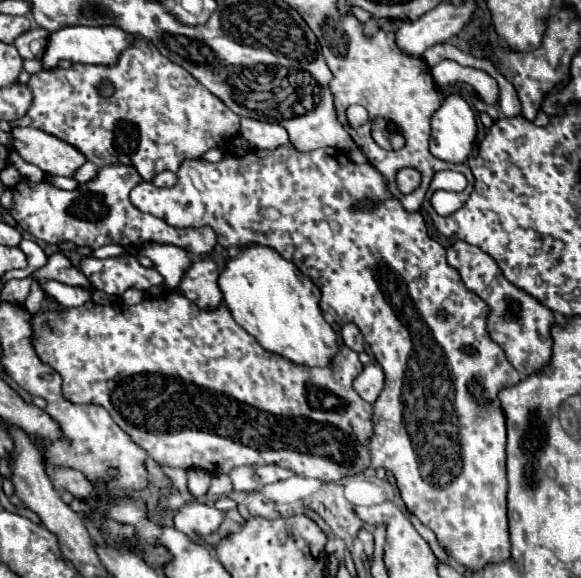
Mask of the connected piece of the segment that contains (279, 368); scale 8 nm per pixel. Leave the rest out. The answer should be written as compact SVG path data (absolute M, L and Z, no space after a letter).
M164 293L160 297L146 297L138 305L96 305L92 301L72 307L72 309L56 309L56 311L40 311L30 317L32 325L32 345L40 357L42 363L50 365L54 371L60 373L64 381L64 397L72 403L100 403L108 409L112 419L132 437L134 443L138 443L156 463L180 467L180 469L204 469L204 471L218 471L218 473L230 473L238 465L266 465L276 463L280 467L292 469L296 475L302 477L316 477L322 481L340 481L350 475L358 475L364 469L370 467L370 455L368 455L368 439L372 439L372 405L364 403L360 395L356 395L352 387L352 379L360 375L364 365L358 359L358 353L350 347L342 345L338 355L332 359L332 363L324 369L320 367L306 367L296 365L280 355L274 355L260 347L260 343L246 333L230 315L230 311L222 305L216 311L200 311L192 301L178 293Z

